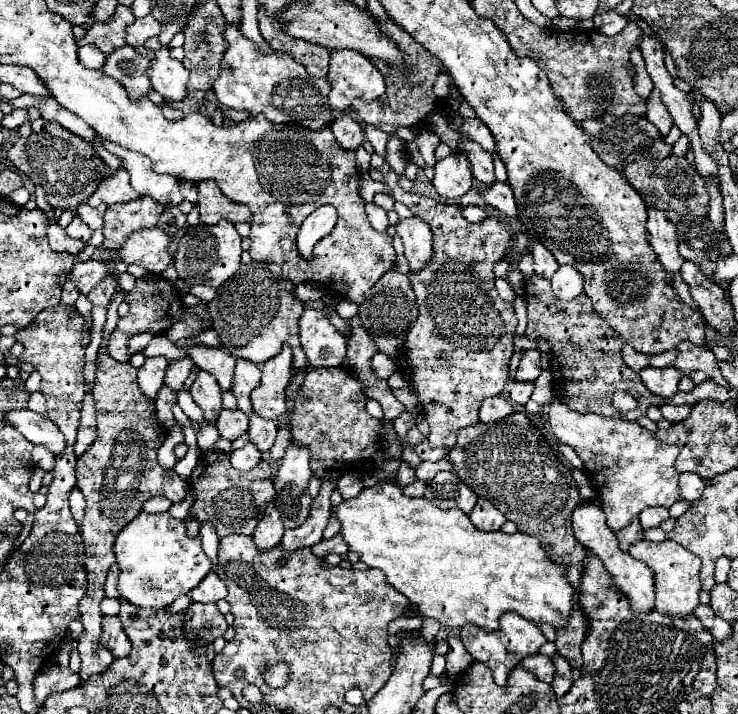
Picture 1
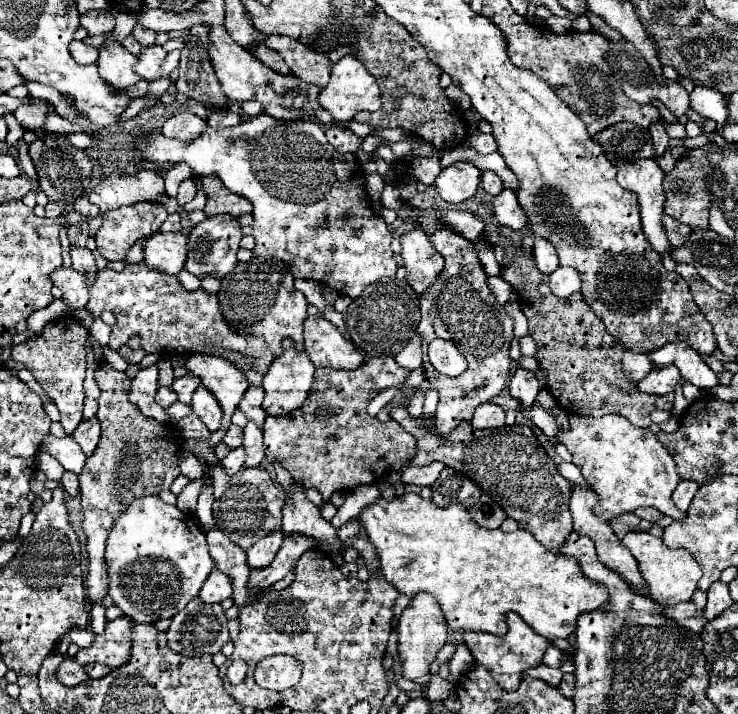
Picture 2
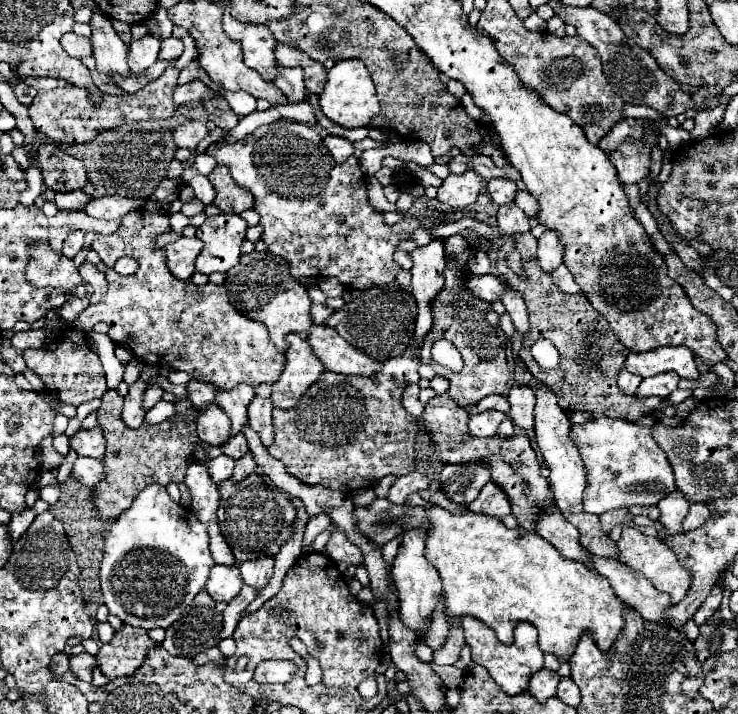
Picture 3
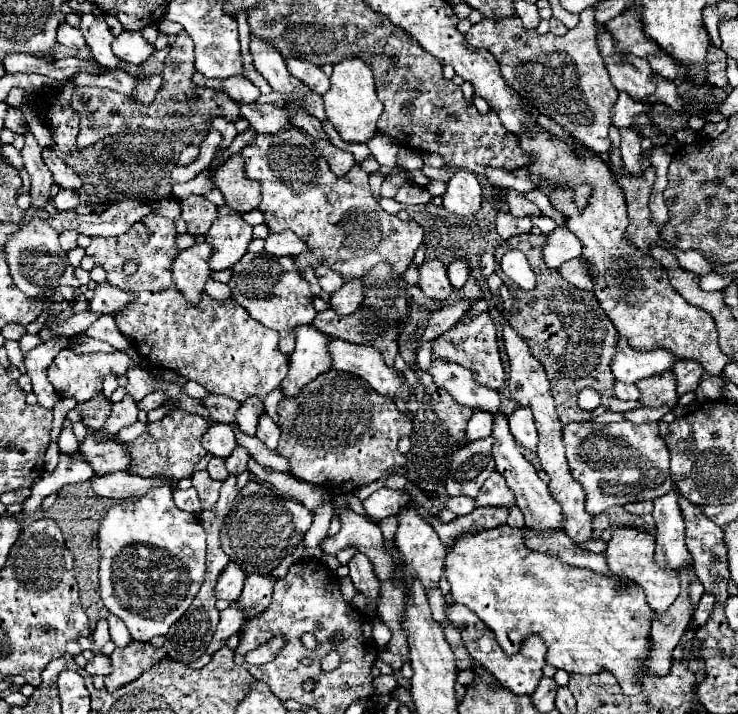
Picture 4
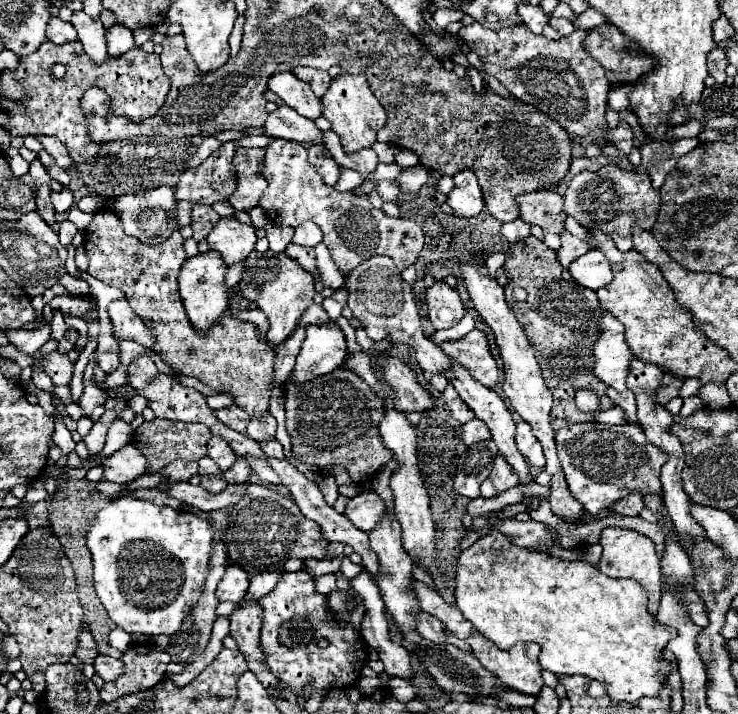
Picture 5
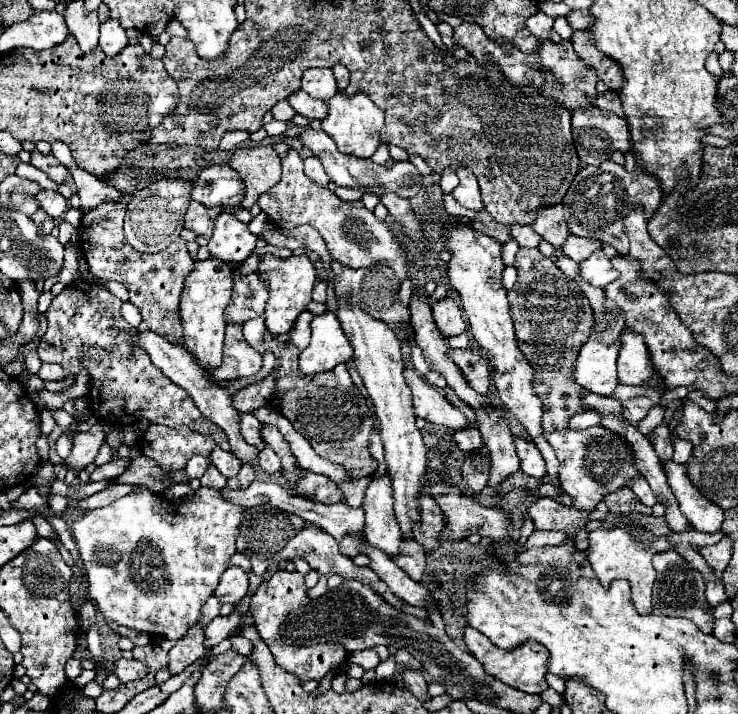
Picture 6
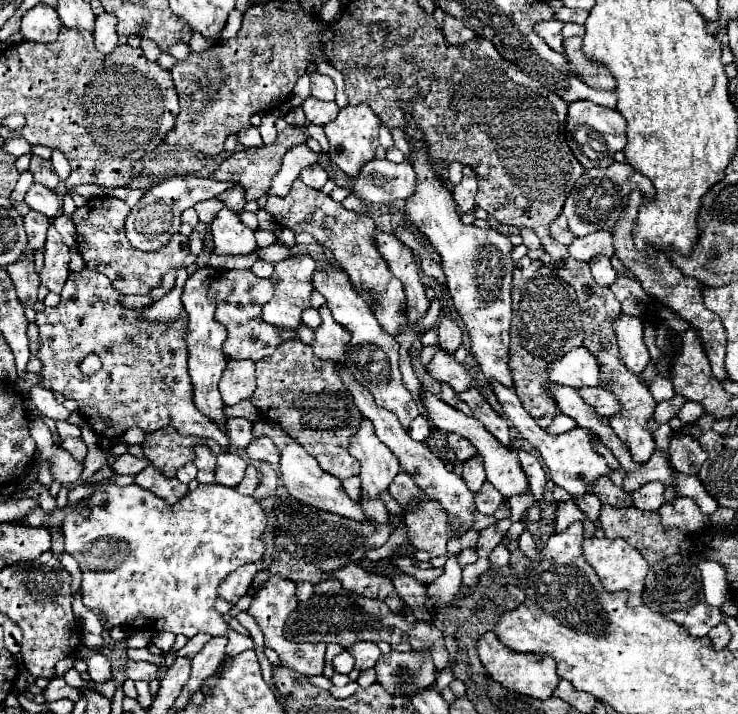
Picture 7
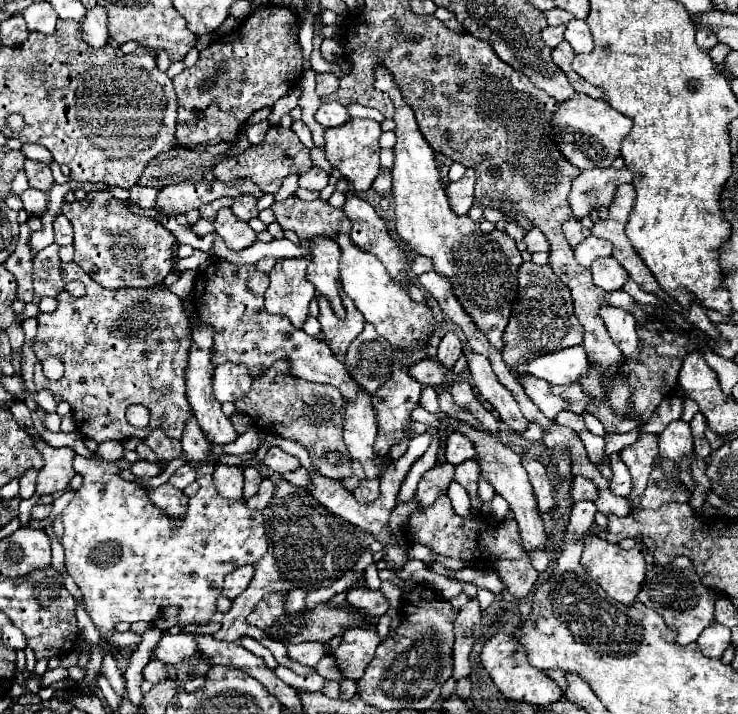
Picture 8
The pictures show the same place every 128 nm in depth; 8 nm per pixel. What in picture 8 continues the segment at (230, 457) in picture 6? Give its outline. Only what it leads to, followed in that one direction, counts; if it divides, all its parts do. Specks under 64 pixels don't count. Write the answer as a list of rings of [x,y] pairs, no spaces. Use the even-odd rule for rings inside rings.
[[[218,464],[212,478],[216,484],[216,490],[220,496],[224,498],[232,498],[232,500],[242,500],[242,476],[244,468],[242,466],[228,466],[228,464]]]

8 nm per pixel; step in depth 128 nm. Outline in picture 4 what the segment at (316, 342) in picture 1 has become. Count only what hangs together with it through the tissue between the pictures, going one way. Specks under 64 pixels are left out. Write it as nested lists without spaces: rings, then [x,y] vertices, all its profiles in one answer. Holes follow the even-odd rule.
[[[330,340],[328,354],[332,358],[332,368],[342,372],[352,372],[364,378],[378,394],[388,398],[402,398],[410,396],[410,388],[406,382],[398,378],[398,374],[384,364],[380,352],[372,346],[358,346],[344,340]]]

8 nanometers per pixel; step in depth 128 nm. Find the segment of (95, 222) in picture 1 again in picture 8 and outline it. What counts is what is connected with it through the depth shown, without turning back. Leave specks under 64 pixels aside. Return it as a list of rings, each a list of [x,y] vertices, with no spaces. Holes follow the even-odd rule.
[[[24,190],[22,192],[22,202],[24,202],[24,210],[28,212],[28,216],[42,216],[44,210],[48,210],[48,196],[42,190]]]

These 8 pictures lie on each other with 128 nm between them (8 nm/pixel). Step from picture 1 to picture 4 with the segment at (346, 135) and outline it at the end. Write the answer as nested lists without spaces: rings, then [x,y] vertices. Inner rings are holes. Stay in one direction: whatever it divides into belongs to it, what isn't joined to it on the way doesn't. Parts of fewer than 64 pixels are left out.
[[[316,140],[314,146],[326,156],[326,160],[328,160],[328,164],[330,164],[330,170],[332,170],[336,176],[344,176],[344,174],[352,168],[352,164],[356,162],[350,152],[336,148],[336,146],[334,146],[332,142],[328,142],[328,140]]]

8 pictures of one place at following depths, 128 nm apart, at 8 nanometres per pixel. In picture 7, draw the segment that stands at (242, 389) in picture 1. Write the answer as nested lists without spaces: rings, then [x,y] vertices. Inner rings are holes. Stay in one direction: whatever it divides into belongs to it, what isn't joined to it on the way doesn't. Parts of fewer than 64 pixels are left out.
[[[258,462],[258,470],[260,470],[260,486],[252,494],[256,500],[270,496],[278,488],[278,474],[276,474],[276,468],[272,464]]]

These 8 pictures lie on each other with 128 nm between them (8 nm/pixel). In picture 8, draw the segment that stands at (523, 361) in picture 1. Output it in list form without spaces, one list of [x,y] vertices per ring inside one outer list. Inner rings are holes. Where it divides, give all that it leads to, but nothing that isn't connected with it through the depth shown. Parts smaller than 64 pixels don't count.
[[[526,456],[522,458],[522,464],[524,464],[524,468],[526,468],[528,476],[530,476],[530,482],[532,482],[540,512],[548,512],[554,506],[554,498],[552,498],[552,486],[550,486],[550,480],[548,480],[546,468],[538,460],[526,458]]]

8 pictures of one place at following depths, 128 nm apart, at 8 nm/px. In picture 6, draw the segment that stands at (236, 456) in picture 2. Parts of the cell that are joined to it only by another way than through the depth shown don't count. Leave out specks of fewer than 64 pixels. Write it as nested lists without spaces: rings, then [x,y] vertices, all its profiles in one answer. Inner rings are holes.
[[[194,456],[192,460],[188,460],[186,464],[186,472],[190,478],[202,478],[204,476],[204,470],[208,470],[210,466],[210,460],[204,458],[204,456]]]

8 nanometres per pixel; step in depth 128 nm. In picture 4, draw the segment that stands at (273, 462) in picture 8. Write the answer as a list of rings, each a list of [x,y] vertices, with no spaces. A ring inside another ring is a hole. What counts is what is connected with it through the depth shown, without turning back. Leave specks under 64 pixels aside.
[[[208,394],[204,400],[204,408],[208,410],[210,418],[216,422],[234,422],[234,412],[238,410],[238,402],[228,398],[228,396],[218,396],[218,394]]]

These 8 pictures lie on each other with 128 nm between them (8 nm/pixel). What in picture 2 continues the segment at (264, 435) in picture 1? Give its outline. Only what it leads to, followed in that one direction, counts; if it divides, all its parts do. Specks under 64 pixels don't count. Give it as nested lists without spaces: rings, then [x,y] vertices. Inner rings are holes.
[[[248,422],[244,428],[244,450],[246,450],[246,462],[244,466],[258,466],[264,460],[264,444],[262,444],[262,430],[256,426],[256,422]]]

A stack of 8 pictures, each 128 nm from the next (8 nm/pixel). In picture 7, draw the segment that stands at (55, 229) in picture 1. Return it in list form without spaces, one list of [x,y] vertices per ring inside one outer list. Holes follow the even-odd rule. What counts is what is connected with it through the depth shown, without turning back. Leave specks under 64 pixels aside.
[[[232,418],[224,422],[226,426],[226,436],[230,438],[230,442],[236,448],[246,448],[252,440],[252,422],[250,420],[240,420],[240,418]]]

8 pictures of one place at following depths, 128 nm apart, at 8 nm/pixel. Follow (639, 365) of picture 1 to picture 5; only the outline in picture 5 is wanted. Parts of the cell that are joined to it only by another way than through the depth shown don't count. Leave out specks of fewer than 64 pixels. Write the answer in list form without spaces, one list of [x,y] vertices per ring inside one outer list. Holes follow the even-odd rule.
[[[608,388],[606,392],[610,396],[610,400],[614,400],[620,408],[624,408],[626,416],[628,416],[628,424],[636,424],[636,396],[632,394],[632,390],[624,390],[624,392],[618,392],[618,390],[612,390]]]

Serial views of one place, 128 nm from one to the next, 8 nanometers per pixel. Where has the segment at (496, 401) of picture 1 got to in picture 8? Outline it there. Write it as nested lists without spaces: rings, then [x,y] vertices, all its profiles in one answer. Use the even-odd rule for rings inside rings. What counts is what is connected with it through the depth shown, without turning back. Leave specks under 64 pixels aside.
[[[452,432],[446,440],[446,458],[450,464],[458,466],[470,458],[476,458],[476,450],[466,436],[462,436],[460,432]]]

